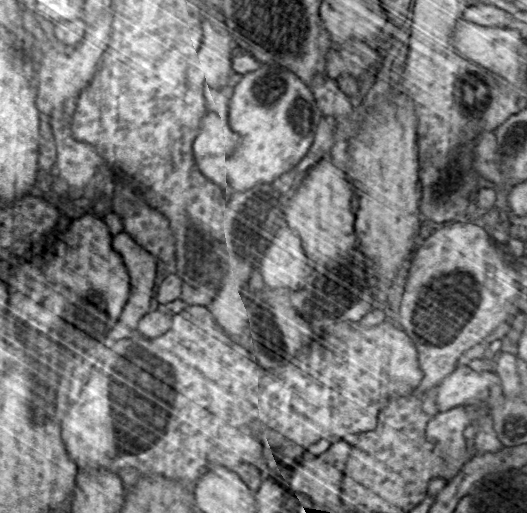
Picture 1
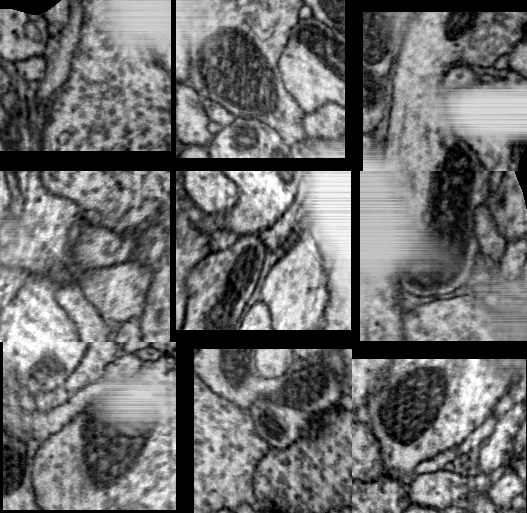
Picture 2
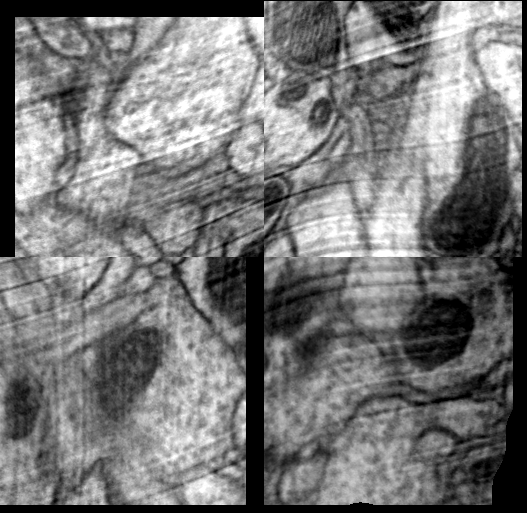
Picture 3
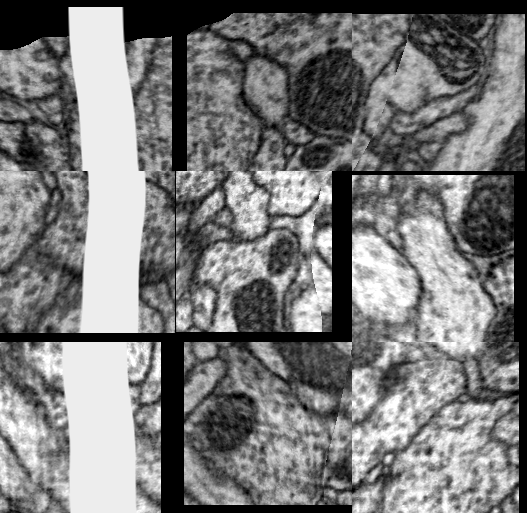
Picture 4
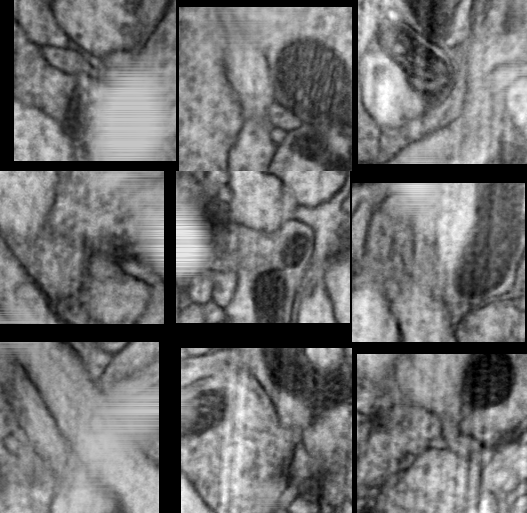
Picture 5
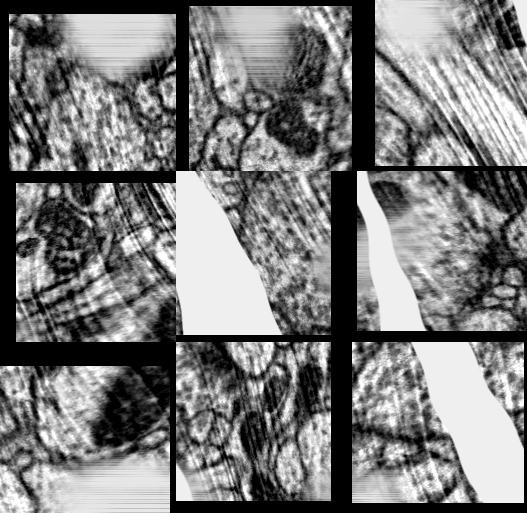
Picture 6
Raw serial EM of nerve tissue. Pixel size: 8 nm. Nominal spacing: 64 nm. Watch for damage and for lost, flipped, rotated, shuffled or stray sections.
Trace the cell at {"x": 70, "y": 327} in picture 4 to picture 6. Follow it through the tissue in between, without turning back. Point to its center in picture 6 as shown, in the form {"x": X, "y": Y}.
{"x": 417, "y": 484}

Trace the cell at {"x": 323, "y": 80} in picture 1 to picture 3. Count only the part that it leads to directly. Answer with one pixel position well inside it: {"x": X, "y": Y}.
{"x": 362, "y": 138}

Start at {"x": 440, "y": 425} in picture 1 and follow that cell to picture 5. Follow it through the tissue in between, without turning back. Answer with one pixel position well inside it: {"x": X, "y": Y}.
{"x": 496, "y": 478}

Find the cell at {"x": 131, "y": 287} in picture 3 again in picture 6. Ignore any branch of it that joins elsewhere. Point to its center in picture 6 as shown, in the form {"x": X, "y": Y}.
{"x": 194, "y": 458}

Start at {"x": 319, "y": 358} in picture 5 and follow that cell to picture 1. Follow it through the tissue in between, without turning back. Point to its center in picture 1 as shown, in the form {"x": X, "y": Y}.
{"x": 283, "y": 265}

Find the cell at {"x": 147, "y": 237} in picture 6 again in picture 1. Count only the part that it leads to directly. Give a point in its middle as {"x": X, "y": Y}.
{"x": 486, "y": 14}

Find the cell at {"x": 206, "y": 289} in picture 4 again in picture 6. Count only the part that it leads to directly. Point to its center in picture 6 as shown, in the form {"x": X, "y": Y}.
{"x": 220, "y": 434}

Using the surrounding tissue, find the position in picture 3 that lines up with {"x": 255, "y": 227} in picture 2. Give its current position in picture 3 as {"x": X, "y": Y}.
{"x": 278, "y": 167}

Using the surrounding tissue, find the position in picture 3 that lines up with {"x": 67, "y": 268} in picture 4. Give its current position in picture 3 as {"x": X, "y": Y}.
{"x": 89, "y": 223}

